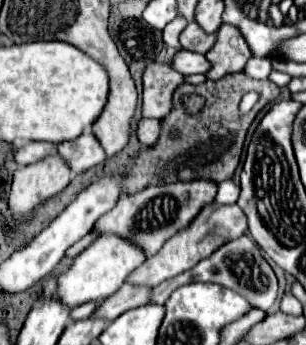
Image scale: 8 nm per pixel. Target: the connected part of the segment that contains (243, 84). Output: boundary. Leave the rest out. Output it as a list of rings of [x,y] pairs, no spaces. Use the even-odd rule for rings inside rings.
[[[235,72],[231,76],[225,76],[217,82],[203,82],[197,86],[181,84],[181,88],[173,94],[173,108],[171,114],[161,118],[161,134],[157,142],[145,150],[139,150],[135,160],[129,164],[127,172],[123,174],[123,194],[135,194],[145,190],[147,186],[159,186],[159,184],[171,184],[171,182],[187,182],[187,180],[213,180],[215,184],[227,180],[233,176],[235,168],[239,166],[245,132],[257,112],[269,104],[269,100],[279,98],[279,88],[271,80],[253,80],[245,76],[243,72]],[[257,92],[259,102],[253,106],[253,110],[247,116],[239,116],[239,102],[243,94]],[[183,94],[201,94],[207,98],[205,108],[199,114],[187,114],[181,102]],[[171,128],[179,130],[179,138],[171,138]]]

